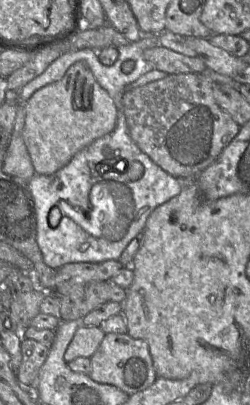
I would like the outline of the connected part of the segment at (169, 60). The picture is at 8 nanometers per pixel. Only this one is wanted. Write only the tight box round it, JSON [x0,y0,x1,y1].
[144,44,206,75]

